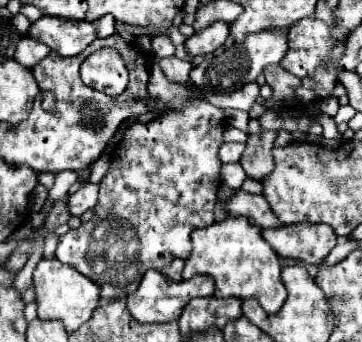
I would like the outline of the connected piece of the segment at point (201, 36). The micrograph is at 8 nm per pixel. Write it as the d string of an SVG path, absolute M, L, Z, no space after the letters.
M216 21L214 25L210 25L202 31L196 31L186 41L186 49L192 55L210 55L224 45L228 33L230 33L230 27L224 21Z

